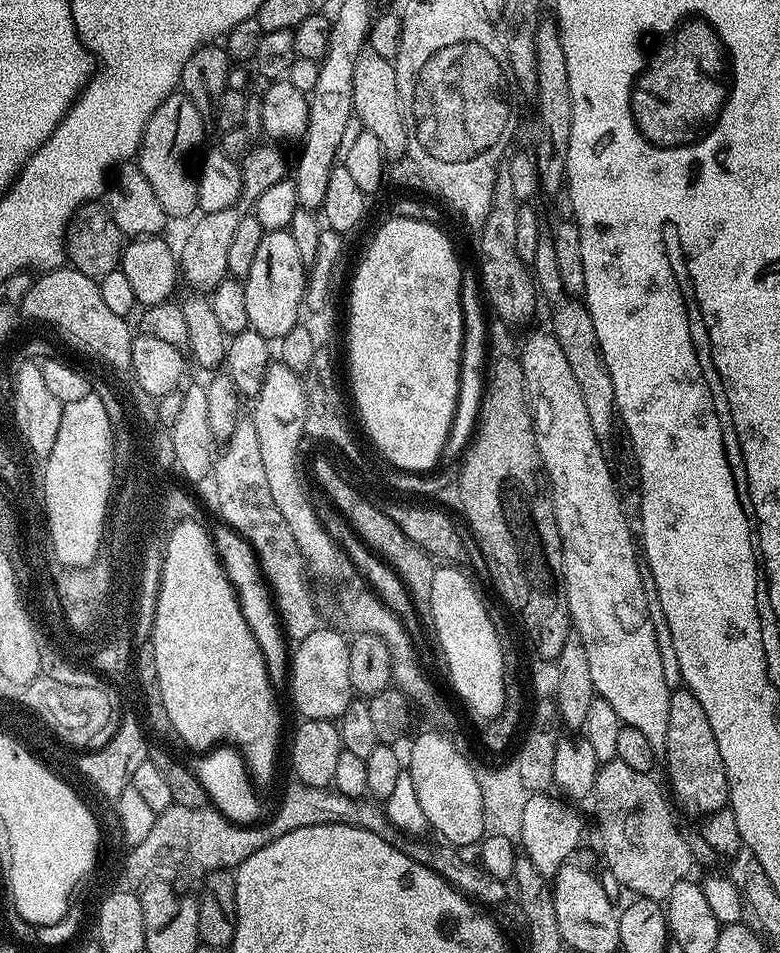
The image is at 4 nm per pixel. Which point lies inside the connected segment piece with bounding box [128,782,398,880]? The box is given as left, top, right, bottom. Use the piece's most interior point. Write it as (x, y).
(197, 843)

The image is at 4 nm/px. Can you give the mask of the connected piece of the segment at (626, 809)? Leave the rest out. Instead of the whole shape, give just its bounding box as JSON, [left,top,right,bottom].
[590,760,692,902]

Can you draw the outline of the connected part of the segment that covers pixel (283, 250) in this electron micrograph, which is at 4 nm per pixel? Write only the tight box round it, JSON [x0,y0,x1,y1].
[242,230,306,342]

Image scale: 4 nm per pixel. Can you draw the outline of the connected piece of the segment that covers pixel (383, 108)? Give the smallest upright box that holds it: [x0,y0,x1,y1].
[354,46,408,161]

